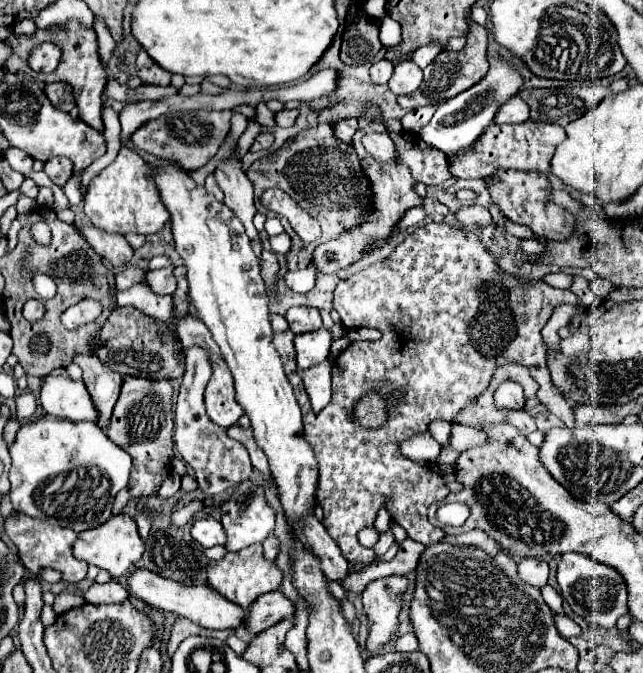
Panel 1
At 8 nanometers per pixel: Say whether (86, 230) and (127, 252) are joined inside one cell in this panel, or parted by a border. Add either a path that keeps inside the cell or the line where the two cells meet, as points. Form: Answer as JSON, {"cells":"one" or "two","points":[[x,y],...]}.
{"cells":"one","points":[[107,243]]}

